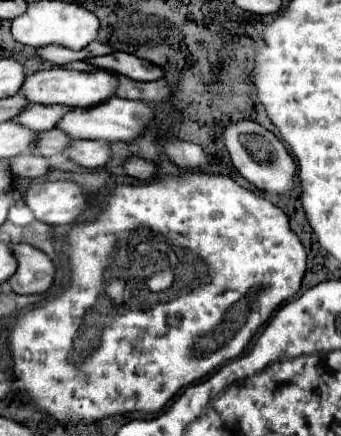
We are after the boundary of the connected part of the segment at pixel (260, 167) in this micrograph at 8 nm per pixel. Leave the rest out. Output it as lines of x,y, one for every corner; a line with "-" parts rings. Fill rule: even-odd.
242,119
238,123
230,123
224,129
222,139
224,139
224,145
226,145
230,157
232,157
234,167
252,185
256,185
258,189
264,189
268,193
276,193
276,195
288,195
292,191
294,175
296,175
296,163
288,155
286,147
268,129
264,129
260,123
254,123
248,119

